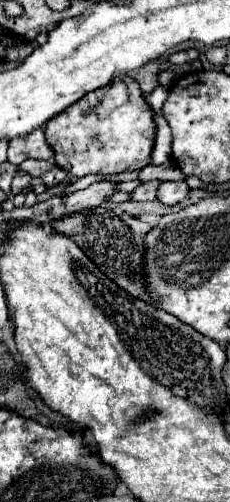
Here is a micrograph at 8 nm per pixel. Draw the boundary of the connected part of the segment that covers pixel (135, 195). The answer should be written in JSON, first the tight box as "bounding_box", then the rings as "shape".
{"bounding_box":[129,181,159,201],"shape":[[[147,181],[147,183],[141,183],[141,185],[129,195],[131,201],[155,201],[157,185],[159,185],[159,181]]]}

